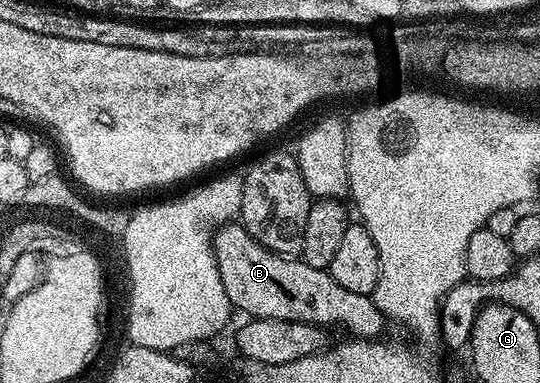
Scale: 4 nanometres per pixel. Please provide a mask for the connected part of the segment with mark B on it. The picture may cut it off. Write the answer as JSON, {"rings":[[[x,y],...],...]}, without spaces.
{"rings":[[[226,223],[216,230],[211,237],[213,254],[219,267],[219,279],[223,283],[223,291],[227,291],[227,299],[234,310],[242,309],[250,318],[263,320],[298,321],[332,327],[338,325],[346,329],[348,336],[353,339],[377,339],[382,335],[387,319],[379,311],[370,295],[355,295],[355,291],[346,291],[339,287],[328,269],[311,267],[303,260],[293,255],[276,253],[259,244],[240,223]]]}

